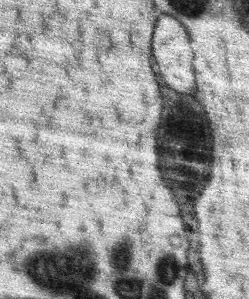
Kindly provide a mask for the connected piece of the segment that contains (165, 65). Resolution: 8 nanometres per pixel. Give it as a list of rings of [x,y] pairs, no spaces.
[[[161,16],[153,34],[153,56],[163,84],[183,94],[193,94],[197,90],[189,42],[185,28],[175,18]]]

